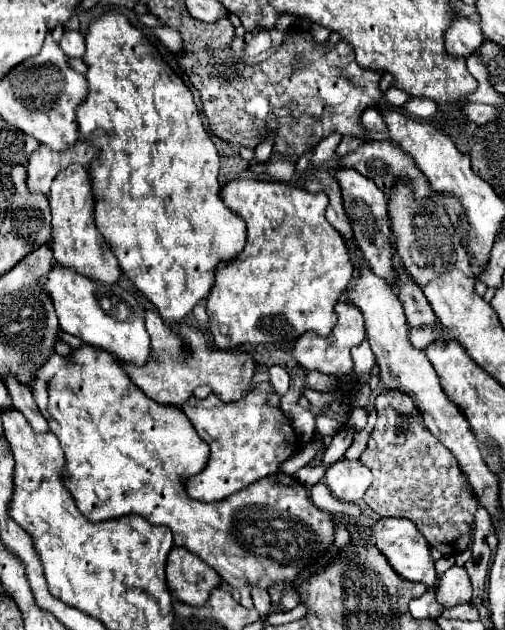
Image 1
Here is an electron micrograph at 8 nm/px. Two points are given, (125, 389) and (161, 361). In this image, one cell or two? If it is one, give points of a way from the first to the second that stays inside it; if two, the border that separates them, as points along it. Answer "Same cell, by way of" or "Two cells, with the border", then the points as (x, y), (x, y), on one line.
Two cells, with the border (122, 363), (127, 376), (150, 399), (157, 401), (159, 404), (181, 407)

